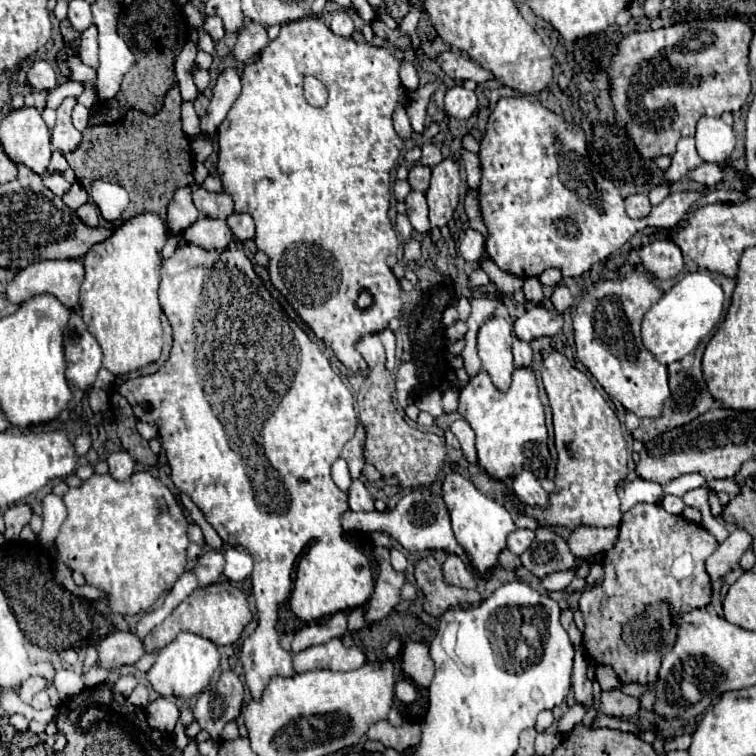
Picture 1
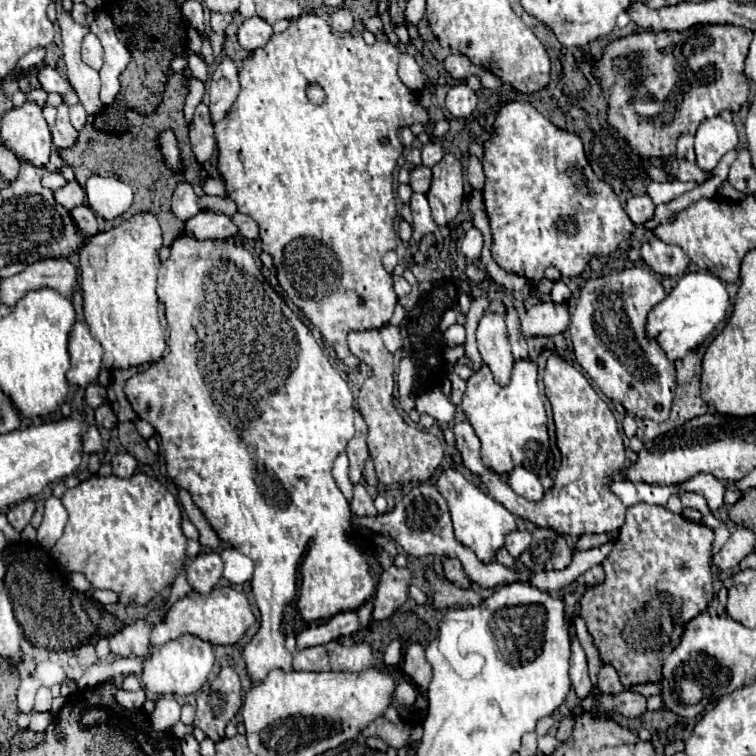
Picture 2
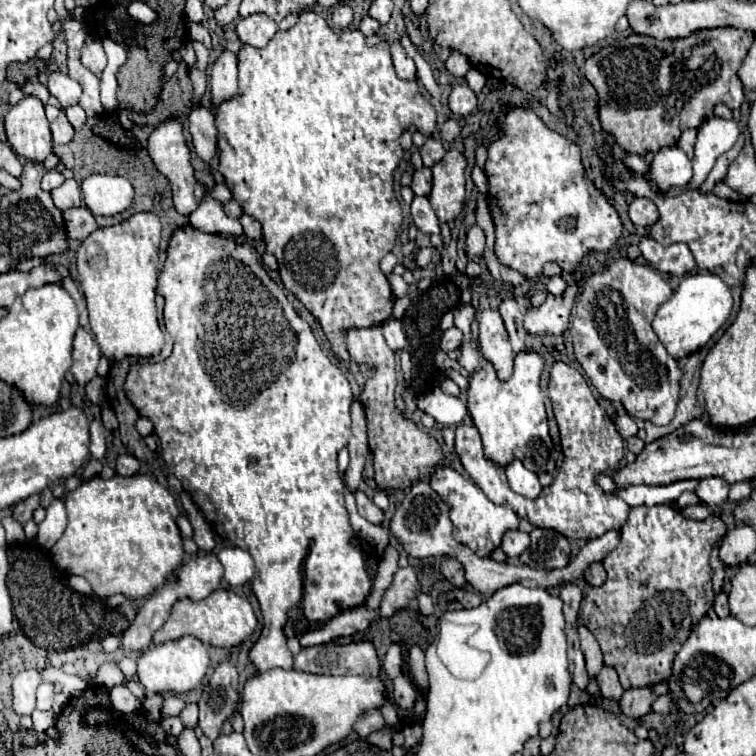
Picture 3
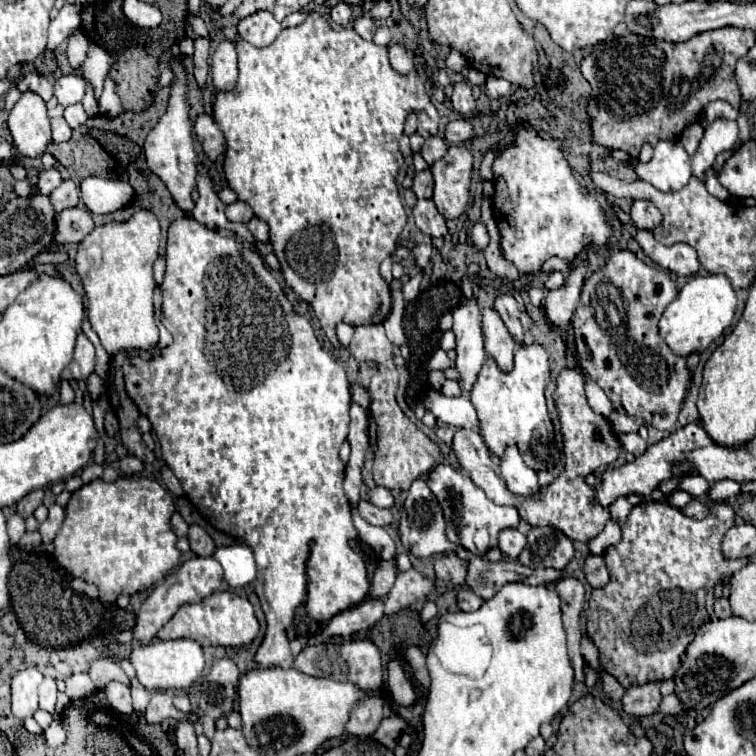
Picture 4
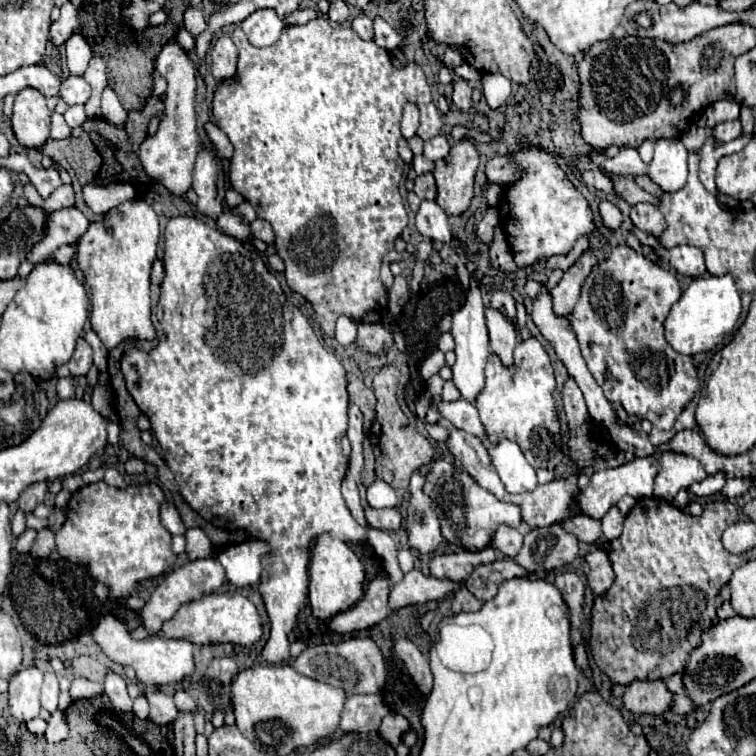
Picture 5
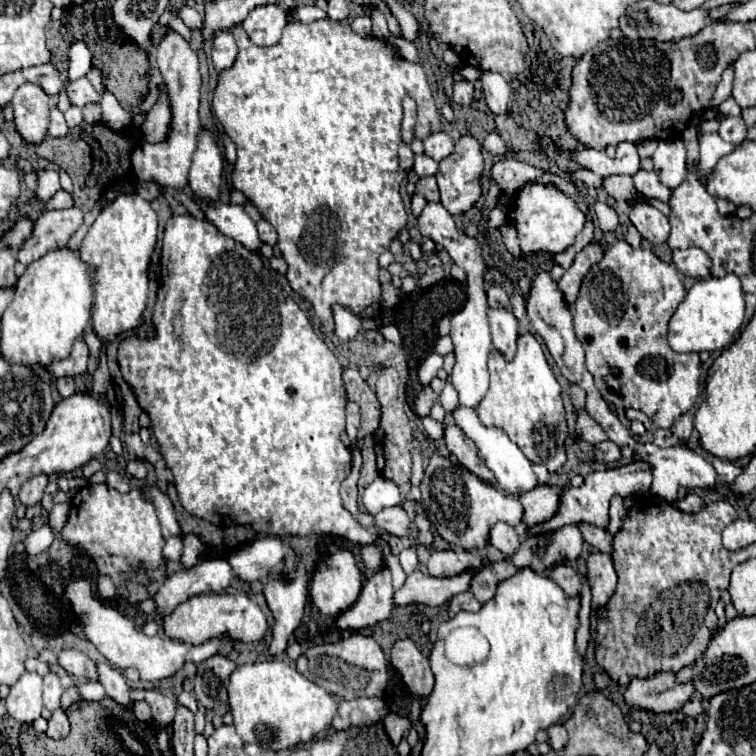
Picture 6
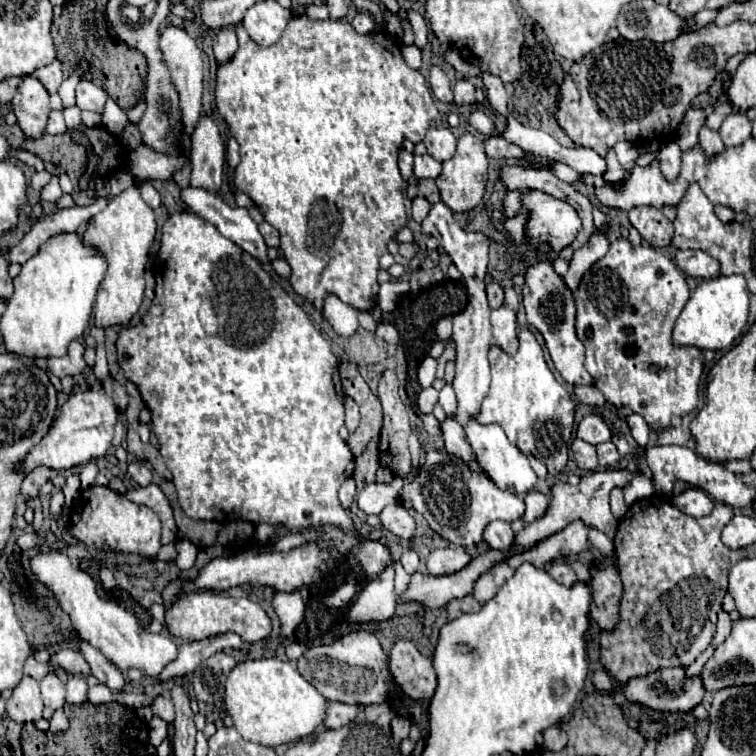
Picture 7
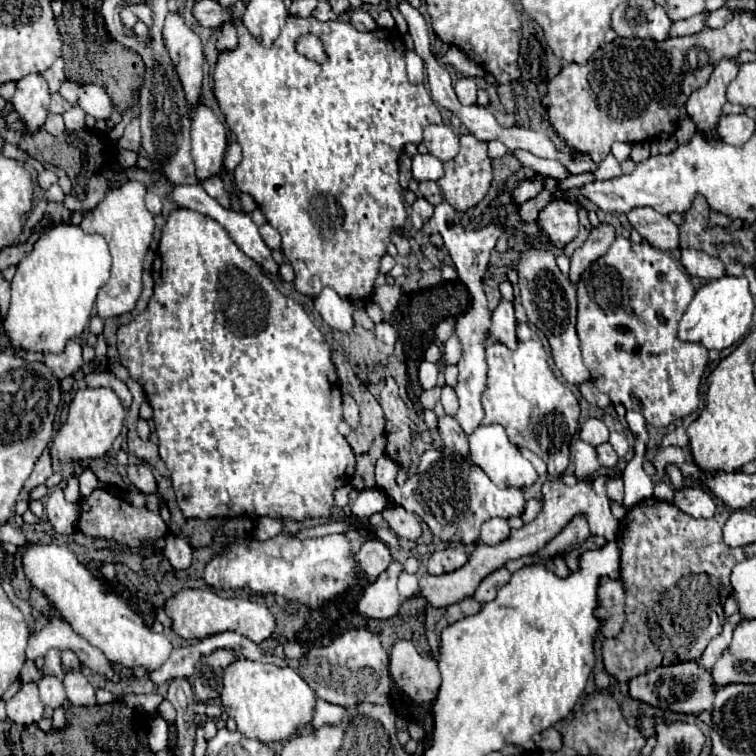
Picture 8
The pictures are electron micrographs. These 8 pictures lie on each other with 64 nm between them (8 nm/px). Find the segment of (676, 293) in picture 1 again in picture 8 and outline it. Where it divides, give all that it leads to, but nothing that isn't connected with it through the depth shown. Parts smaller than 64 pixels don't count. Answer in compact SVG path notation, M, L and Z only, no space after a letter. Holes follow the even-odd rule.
M722 276L718 280L708 282L702 286L694 300L690 302L688 310L684 312L678 328L680 340L686 342L700 342L708 350L724 350L732 344L740 342L748 334L748 326L752 322L754 312L754 298L748 290L748 280L744 276Z

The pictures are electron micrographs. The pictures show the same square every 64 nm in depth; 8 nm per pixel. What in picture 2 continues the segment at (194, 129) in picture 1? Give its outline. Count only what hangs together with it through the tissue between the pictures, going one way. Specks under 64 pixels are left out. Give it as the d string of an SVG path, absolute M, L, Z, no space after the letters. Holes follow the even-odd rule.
M192 76L192 78L190 78L190 94L188 94L188 98L186 98L186 106L184 106L184 116L186 116L188 122L192 120L194 108L202 102L202 96L204 96L204 82Z

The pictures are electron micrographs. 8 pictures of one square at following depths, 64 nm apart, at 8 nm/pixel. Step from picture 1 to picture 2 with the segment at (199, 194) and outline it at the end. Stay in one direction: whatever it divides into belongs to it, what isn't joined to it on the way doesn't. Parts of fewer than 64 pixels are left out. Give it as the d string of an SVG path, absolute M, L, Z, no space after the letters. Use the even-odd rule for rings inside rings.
M206 194L200 198L200 206L212 208L214 212L220 212L220 214L226 214L226 216L234 216L238 212L236 204L230 198L218 198L218 196L206 196Z

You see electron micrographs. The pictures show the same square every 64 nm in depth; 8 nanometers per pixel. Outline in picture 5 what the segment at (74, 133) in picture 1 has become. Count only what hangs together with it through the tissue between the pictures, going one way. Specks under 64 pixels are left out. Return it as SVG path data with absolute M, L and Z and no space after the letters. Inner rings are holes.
M56 112L52 114L52 134L50 136L52 138L68 138L70 136L70 128L62 114L56 114Z

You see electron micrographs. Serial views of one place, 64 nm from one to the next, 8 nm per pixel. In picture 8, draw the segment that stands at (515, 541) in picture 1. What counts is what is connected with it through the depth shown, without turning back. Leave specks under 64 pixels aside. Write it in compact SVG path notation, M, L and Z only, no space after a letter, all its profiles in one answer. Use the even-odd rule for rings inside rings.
M492 518L488 522L482 524L482 532L480 532L480 540L484 544L500 544L502 540L506 540L510 534L510 526L506 524L504 518Z

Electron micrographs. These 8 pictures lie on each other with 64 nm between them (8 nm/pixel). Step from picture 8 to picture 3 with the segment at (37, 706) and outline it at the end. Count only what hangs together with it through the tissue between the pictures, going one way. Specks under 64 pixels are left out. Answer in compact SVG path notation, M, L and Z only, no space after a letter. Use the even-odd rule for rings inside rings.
M24 670L14 678L12 692L14 692L14 712L20 714L32 714L36 708L36 688L40 686L42 678L38 670Z

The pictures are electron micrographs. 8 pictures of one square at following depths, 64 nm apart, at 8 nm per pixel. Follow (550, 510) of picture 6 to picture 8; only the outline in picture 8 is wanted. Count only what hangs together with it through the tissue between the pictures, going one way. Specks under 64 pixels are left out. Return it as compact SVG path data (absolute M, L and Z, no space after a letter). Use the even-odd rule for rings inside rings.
M528 500L528 502L526 502L524 514L521 515L522 521L524 523L532 522L532 520L538 516L540 508L542 508L540 500Z

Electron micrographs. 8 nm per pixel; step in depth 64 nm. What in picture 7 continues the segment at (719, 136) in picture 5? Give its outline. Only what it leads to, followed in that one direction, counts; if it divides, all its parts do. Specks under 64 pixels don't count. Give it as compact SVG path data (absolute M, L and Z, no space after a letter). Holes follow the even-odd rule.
M744 112L730 114L730 116L724 118L724 122L722 122L718 132L720 132L722 142L726 146L738 146L738 144L742 144L744 140L750 138L750 134L752 134L752 122L748 120L748 116Z

